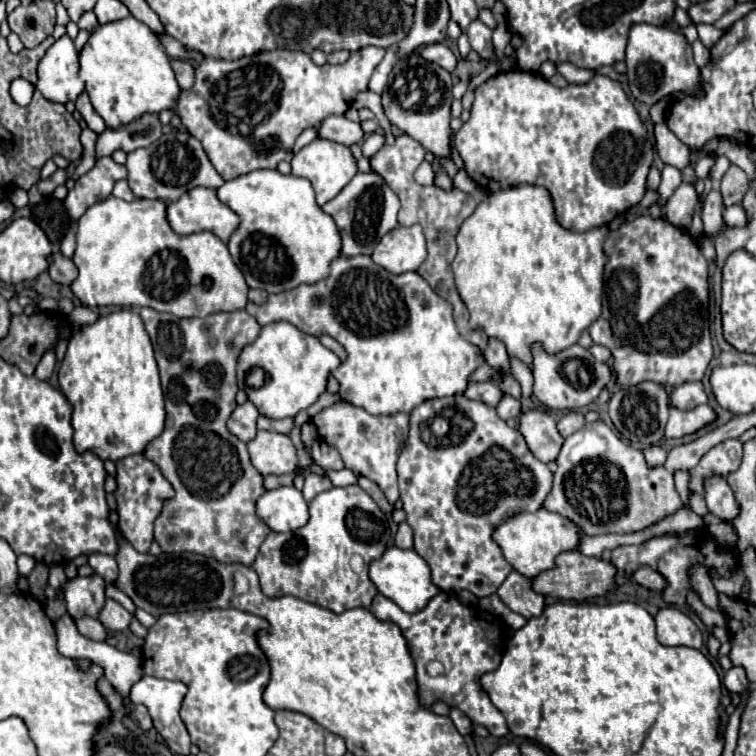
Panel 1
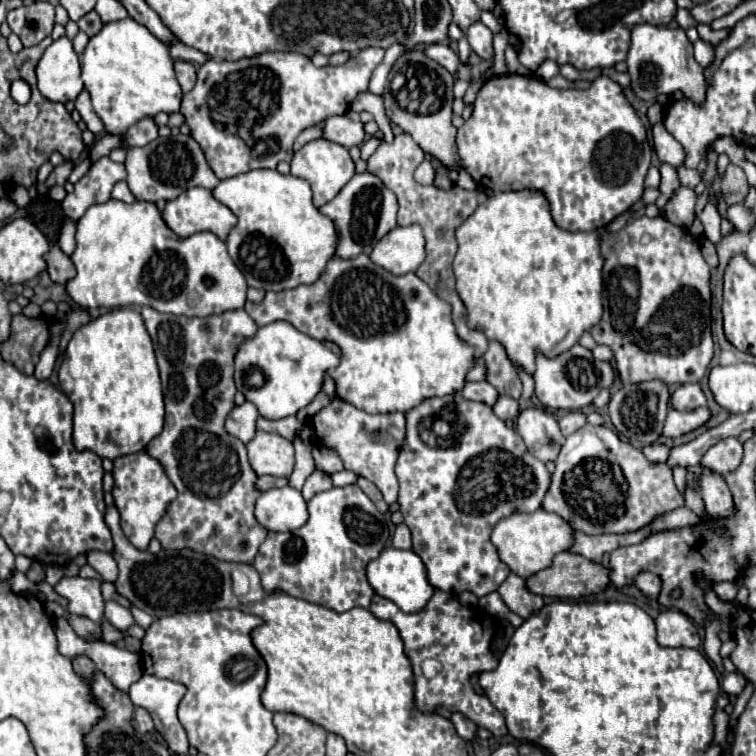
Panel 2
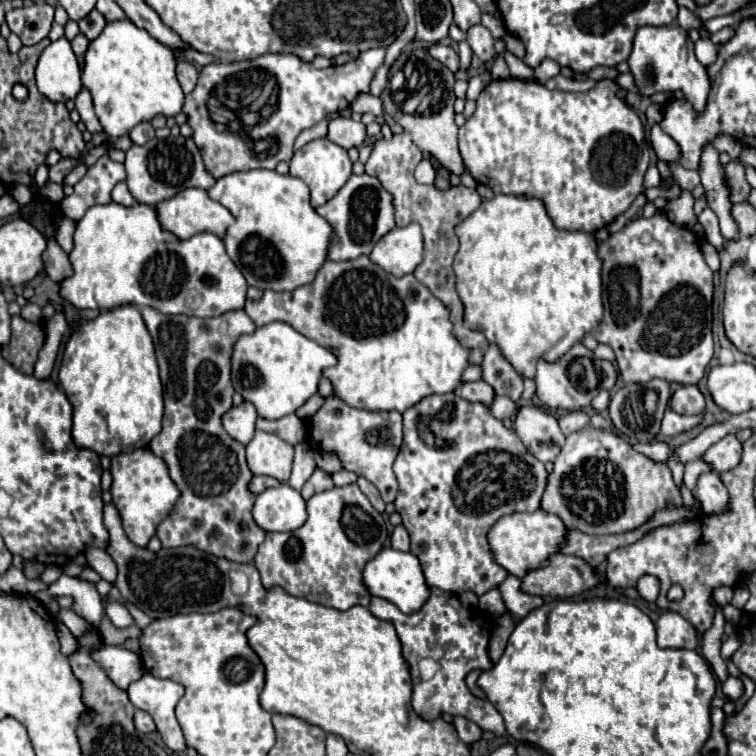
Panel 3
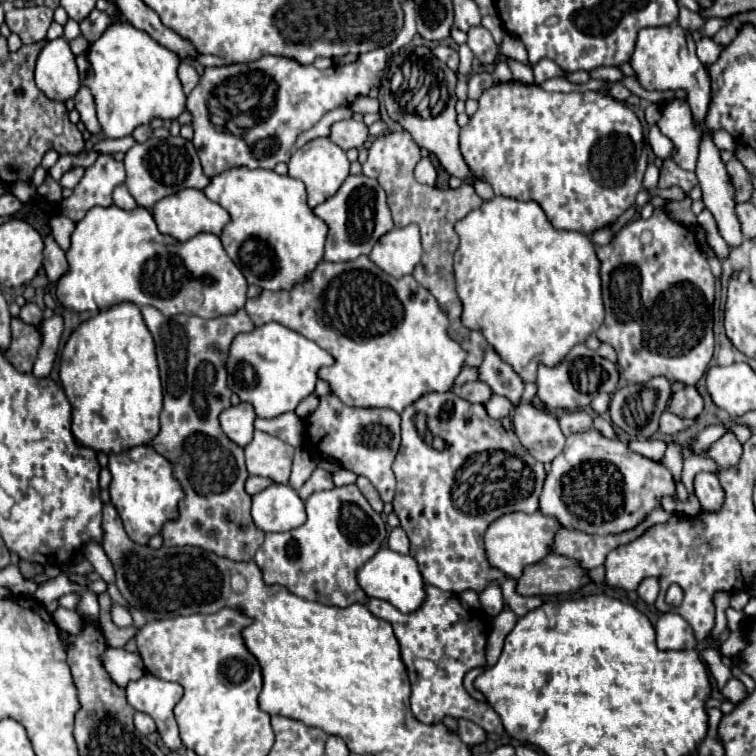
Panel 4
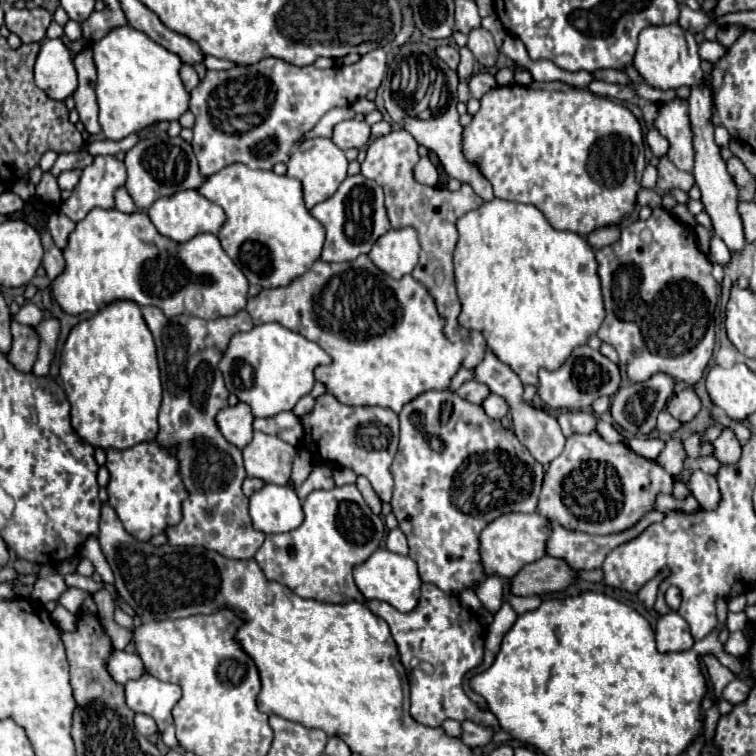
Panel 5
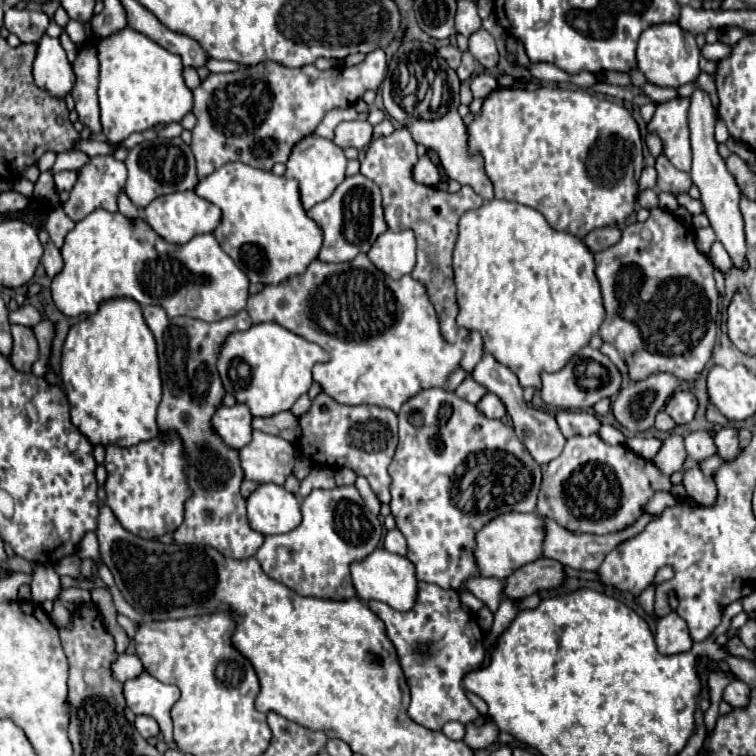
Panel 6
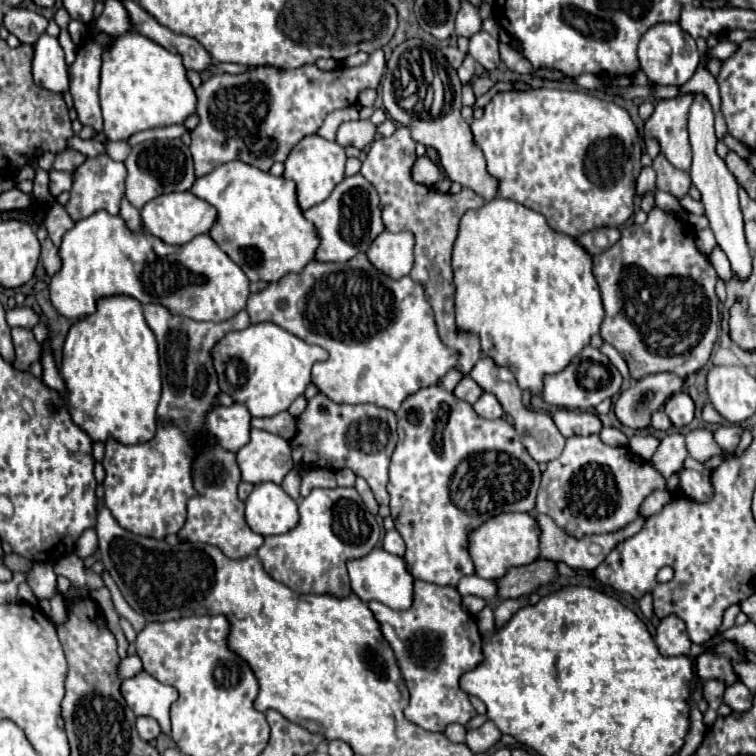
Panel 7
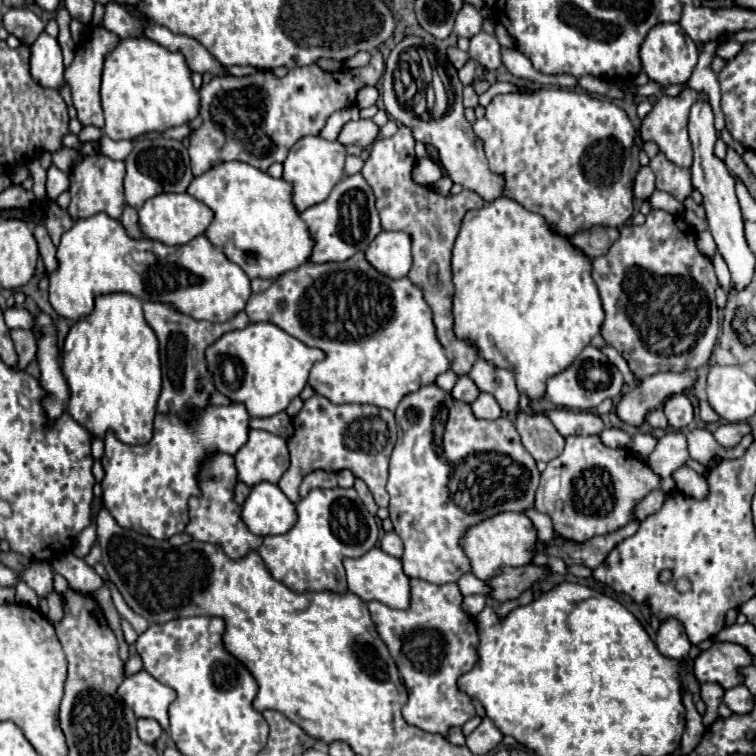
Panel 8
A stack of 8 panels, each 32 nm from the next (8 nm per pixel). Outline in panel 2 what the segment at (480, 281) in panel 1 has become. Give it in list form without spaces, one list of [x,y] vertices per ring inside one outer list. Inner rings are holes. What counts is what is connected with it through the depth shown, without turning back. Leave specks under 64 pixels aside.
[[[500,192],[486,198],[476,212],[456,228],[458,252],[454,258],[454,274],[456,290],[468,312],[468,328],[484,330],[488,340],[500,342],[508,360],[530,376],[534,372],[536,354],[560,356],[560,352],[572,348],[602,316],[602,232],[604,230],[568,232],[558,228],[540,192]]]

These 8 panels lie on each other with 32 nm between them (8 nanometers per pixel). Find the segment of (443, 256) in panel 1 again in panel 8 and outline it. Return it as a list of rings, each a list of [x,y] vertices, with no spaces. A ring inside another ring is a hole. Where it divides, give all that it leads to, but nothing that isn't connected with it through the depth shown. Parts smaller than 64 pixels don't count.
[[[400,126],[398,132],[390,138],[378,138],[372,144],[370,158],[364,164],[362,176],[372,186],[376,196],[376,210],[380,212],[382,230],[400,230],[410,234],[412,238],[412,268],[408,278],[422,290],[424,300],[432,308],[432,318],[436,326],[436,336],[448,358],[452,360],[452,370],[458,376],[470,372],[474,362],[478,360],[476,348],[466,342],[458,340],[452,330],[452,272],[450,272],[450,256],[452,246],[458,236],[462,218],[472,208],[482,208],[484,200],[476,192],[460,192],[458,196],[442,196],[430,186],[420,186],[412,180],[412,164],[416,162],[414,154],[414,136],[408,126]]]

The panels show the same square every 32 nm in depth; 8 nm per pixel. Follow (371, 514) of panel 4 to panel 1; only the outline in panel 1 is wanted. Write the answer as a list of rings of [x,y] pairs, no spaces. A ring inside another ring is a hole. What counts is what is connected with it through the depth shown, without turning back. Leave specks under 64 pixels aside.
[[[358,484],[320,492],[308,508],[310,520],[306,526],[288,534],[270,532],[260,546],[252,568],[260,576],[262,592],[266,596],[290,594],[336,614],[358,606],[370,608],[378,590],[368,578],[368,564],[384,554],[390,540],[386,516]],[[354,556],[364,562],[364,568],[358,572],[352,568]]]

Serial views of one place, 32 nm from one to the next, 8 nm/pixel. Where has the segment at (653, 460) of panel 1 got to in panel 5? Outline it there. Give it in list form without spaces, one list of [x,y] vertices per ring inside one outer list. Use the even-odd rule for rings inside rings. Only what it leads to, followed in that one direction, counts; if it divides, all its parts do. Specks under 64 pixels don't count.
[[[632,438],[626,442],[628,448],[632,448],[636,454],[648,458],[648,460],[656,460],[656,456],[662,452],[664,442],[658,438]]]

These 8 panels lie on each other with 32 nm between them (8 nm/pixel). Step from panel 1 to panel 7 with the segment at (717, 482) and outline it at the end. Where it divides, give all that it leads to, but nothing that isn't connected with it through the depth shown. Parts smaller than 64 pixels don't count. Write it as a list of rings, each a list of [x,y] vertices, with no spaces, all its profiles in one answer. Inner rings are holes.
[[[682,468],[678,472],[678,478],[680,478],[680,490],[684,490],[684,494],[692,500],[698,500],[698,502],[706,502],[710,500],[712,496],[712,484],[710,484],[710,478],[696,472],[696,470],[686,470]]]

